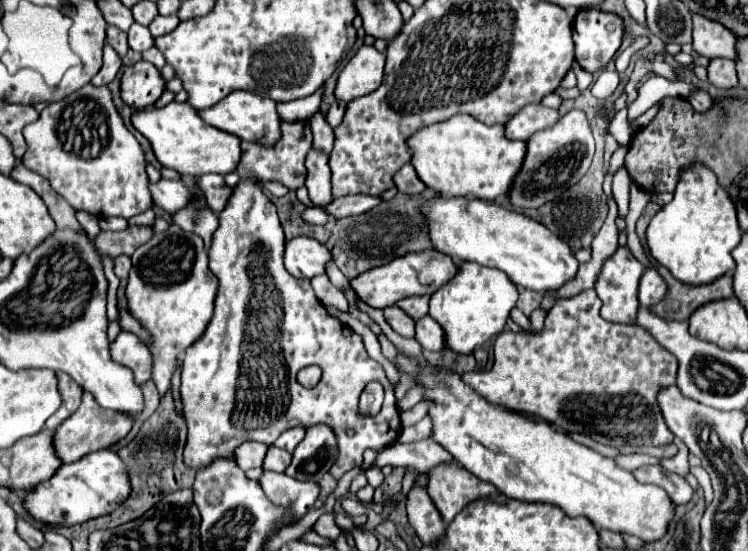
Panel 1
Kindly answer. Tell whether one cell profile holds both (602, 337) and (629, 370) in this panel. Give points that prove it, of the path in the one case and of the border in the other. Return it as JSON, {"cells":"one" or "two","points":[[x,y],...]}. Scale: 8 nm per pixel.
{"cells":"one","points":[[605,357]]}

